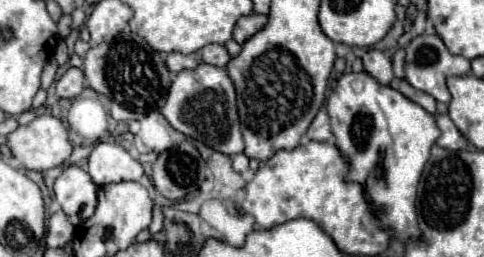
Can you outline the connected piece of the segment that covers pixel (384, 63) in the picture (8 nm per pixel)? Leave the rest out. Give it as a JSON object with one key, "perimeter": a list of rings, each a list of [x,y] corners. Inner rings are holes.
{"perimeter":[[[370,49],[362,55],[364,61],[364,71],[372,75],[380,85],[388,85],[394,79],[392,73],[392,61],[378,49]]]}

